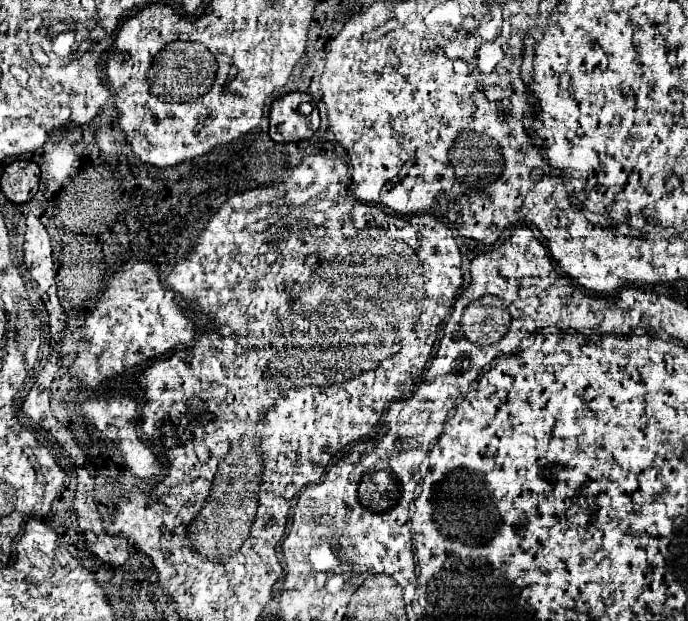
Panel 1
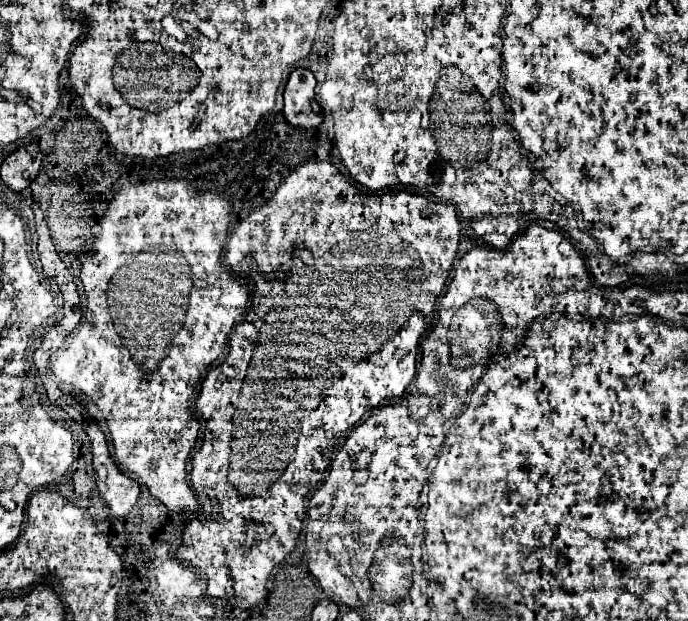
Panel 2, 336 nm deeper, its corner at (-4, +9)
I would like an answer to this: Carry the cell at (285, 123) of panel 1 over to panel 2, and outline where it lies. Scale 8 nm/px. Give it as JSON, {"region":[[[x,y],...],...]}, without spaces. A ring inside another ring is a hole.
{"region":[[[298,68],[290,74],[284,90],[284,116],[292,126],[316,128],[322,122],[322,114],[316,114],[310,106],[314,98],[316,78],[310,70]]]}

